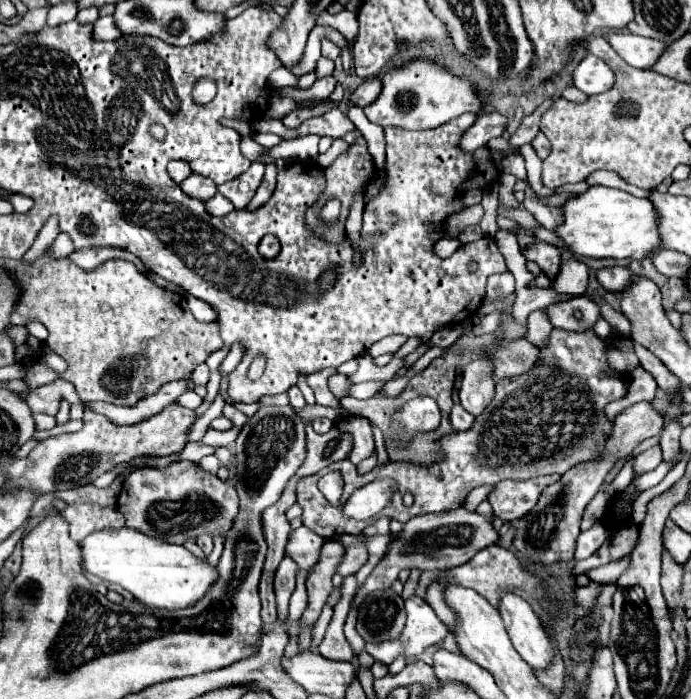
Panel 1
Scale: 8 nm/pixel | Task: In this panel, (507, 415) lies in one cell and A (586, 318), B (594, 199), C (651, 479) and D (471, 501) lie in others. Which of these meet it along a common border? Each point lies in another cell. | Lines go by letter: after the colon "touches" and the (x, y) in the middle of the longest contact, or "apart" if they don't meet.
A: touches (572, 331)
B: apart
C: apart
D: touches (474, 488)

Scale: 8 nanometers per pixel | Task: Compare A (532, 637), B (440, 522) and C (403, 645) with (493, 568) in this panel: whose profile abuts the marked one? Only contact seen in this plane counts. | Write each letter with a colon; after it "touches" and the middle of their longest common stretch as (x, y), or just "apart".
A: touches (501, 596)
B: touches (468, 559)
C: touches (438, 616)

